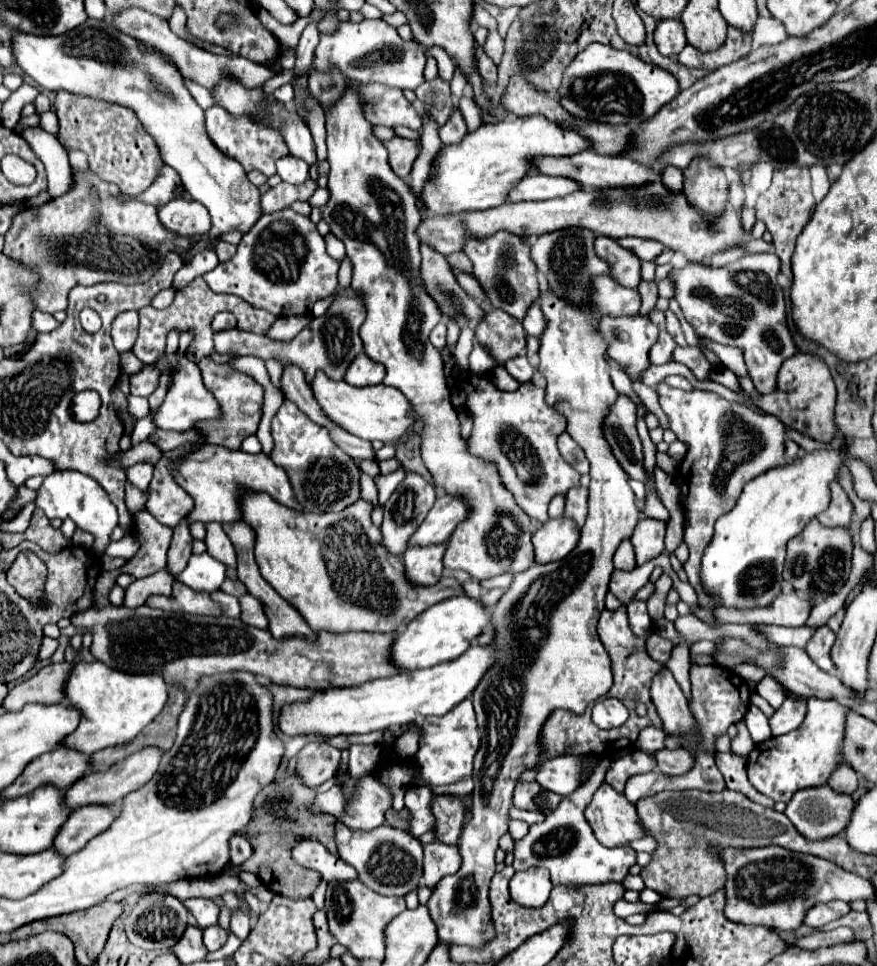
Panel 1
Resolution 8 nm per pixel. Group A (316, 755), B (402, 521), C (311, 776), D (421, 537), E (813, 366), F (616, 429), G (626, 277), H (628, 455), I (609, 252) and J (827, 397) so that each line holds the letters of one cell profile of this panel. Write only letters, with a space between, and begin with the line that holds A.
A C
B
D
E J
F H
G I

